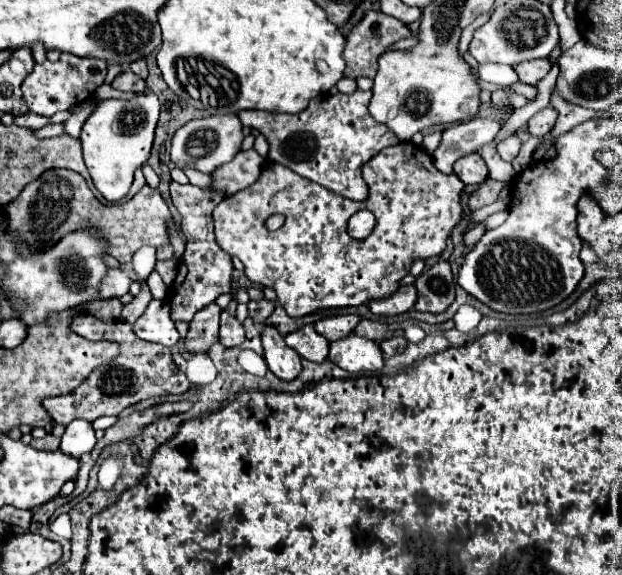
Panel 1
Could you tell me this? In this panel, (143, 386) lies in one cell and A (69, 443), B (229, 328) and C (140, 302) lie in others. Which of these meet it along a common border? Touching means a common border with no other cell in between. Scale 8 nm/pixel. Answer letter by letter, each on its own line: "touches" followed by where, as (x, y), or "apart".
A: touches (78, 418)
B: apart
C: touches (125, 322)

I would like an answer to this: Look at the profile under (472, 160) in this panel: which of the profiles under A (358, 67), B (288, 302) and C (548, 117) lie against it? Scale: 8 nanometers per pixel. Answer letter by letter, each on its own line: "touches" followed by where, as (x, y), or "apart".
A: apart
B: touches (458, 178)
C: apart

